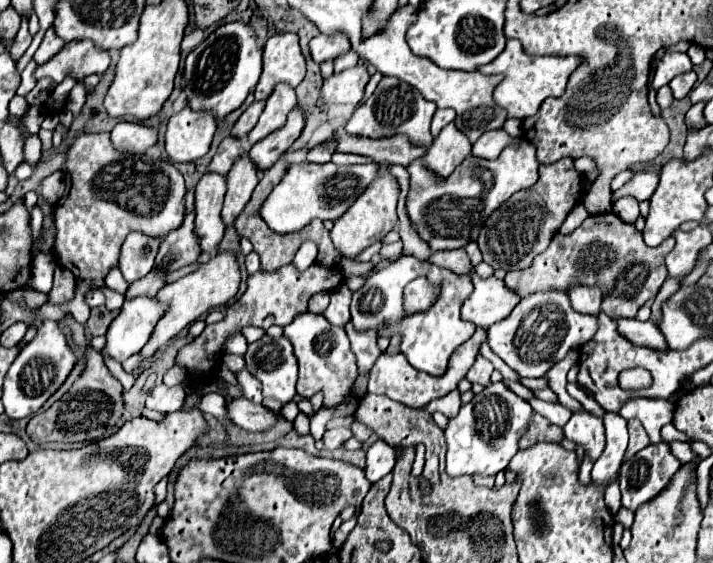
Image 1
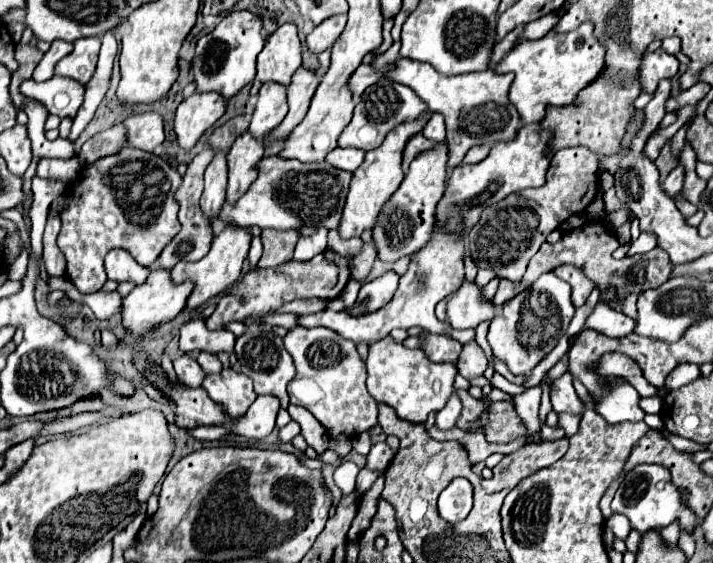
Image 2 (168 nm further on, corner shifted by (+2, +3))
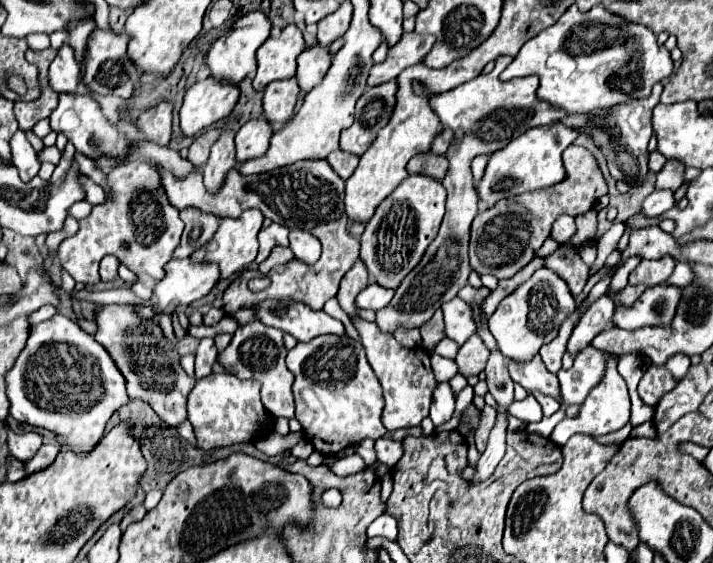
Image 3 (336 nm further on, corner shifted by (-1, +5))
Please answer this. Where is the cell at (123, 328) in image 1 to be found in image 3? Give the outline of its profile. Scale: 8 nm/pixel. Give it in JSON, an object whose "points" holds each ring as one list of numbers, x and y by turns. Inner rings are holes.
{"points":[[171,259,165,265,165,277,153,287,153,297,157,297,155,309,171,315,177,307,185,307,205,297,217,281,219,267,211,263]]}

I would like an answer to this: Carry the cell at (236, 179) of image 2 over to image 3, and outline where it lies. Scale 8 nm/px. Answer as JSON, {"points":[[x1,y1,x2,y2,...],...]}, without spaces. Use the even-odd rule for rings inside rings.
{"points":[[253,119,247,121,235,135,235,147,237,147,237,163,245,163,249,159,257,159,267,153,269,139,273,135,273,127,265,119]]}

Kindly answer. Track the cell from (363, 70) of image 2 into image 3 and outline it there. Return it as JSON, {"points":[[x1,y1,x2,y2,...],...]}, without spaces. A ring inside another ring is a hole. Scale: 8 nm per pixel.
{"points":[[405,33,397,45,393,45,387,53,387,59,383,63,375,63,371,67,367,85,379,85,383,81,395,79,403,69,419,63,423,55,433,47,431,35,415,35,415,33]]}

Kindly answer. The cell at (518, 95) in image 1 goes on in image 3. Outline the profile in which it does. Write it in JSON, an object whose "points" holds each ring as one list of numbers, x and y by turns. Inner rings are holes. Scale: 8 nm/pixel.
{"points":[[571,5,557,23,521,47,513,63,501,73,501,79,537,75,539,101,570,114,587,113,651,95,653,85,667,79,673,67,671,53,663,45,657,45,657,37,643,25,627,23,601,5,587,13]]}

